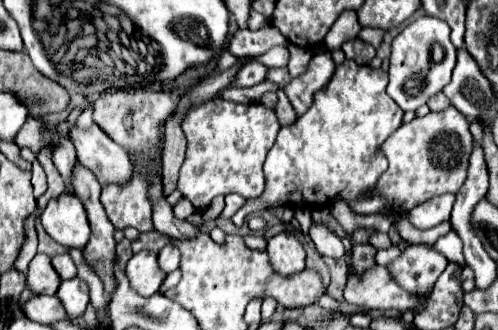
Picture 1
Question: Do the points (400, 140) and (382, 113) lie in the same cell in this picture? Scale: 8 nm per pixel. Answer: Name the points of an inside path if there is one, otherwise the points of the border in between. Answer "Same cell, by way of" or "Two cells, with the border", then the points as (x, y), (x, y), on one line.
Two cells, with the border (372, 194), (380, 176), (386, 172), (389, 166), (386, 155), (381, 151), (381, 145), (403, 123)

